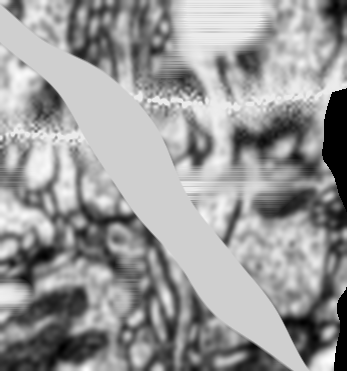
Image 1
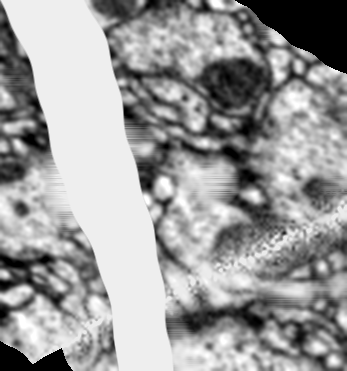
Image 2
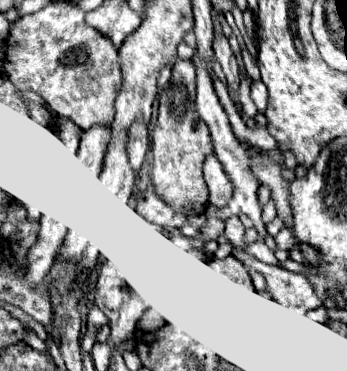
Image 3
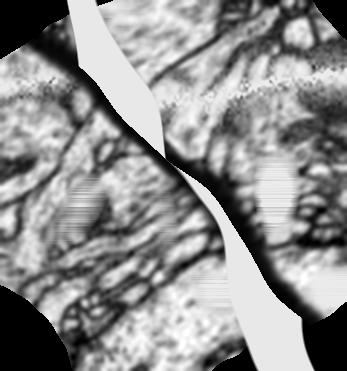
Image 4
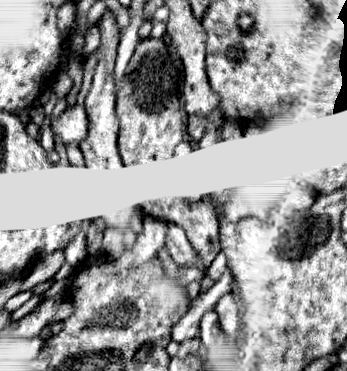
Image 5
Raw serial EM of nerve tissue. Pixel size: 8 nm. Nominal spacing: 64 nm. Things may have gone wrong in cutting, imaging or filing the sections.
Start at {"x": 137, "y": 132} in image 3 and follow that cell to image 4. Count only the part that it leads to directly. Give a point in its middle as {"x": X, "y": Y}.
{"x": 108, "y": 149}

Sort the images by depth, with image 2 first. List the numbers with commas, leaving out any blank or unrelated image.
2, 5, 1, 4, 3

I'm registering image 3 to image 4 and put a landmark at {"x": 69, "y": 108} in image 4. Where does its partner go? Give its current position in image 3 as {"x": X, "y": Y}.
{"x": 87, "y": 134}

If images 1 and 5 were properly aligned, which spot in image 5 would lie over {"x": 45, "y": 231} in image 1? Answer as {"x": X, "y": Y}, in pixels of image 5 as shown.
{"x": 93, "y": 240}

